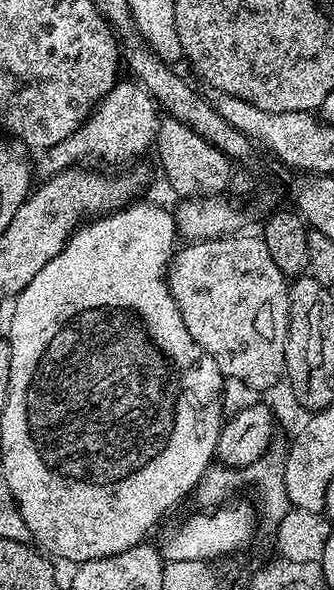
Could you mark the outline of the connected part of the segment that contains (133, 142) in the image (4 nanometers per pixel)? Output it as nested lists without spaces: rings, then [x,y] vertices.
[[[118,81],[103,95],[93,114],[85,120],[82,127],[71,133],[71,137],[67,137],[67,141],[59,141],[59,145],[44,148],[40,152],[41,160],[38,163],[36,160],[35,167],[42,171],[42,176],[57,175],[78,165],[123,163],[143,154],[148,147],[150,150],[156,144],[159,107],[140,83],[129,82]]]

